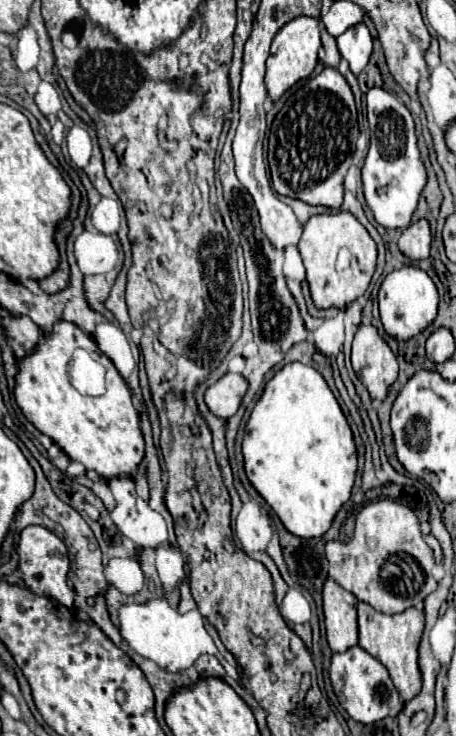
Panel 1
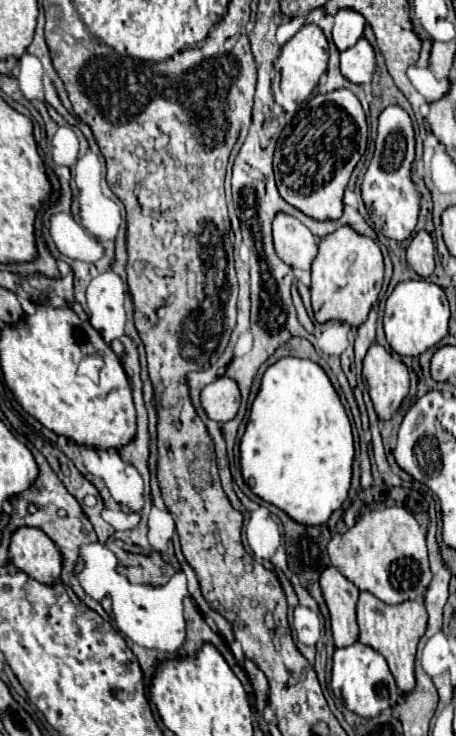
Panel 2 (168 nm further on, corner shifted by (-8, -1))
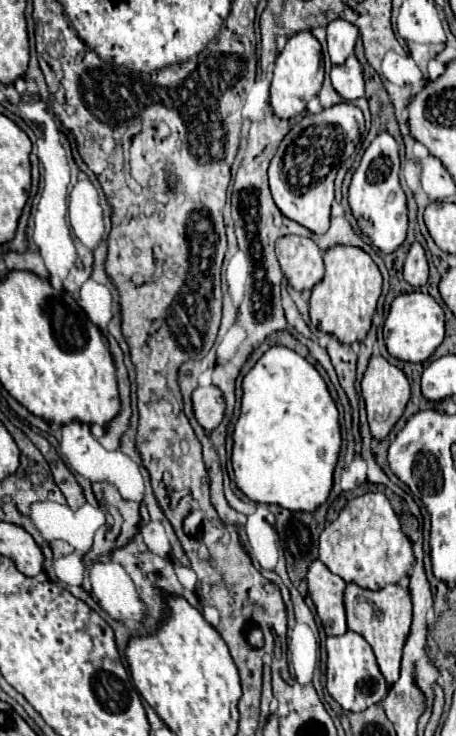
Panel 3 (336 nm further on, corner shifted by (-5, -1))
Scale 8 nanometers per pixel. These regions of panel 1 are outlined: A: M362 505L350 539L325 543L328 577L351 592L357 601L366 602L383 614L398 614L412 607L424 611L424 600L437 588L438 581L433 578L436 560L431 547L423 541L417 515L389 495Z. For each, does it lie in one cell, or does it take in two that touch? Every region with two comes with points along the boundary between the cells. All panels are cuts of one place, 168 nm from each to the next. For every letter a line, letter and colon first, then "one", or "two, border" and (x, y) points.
A: one

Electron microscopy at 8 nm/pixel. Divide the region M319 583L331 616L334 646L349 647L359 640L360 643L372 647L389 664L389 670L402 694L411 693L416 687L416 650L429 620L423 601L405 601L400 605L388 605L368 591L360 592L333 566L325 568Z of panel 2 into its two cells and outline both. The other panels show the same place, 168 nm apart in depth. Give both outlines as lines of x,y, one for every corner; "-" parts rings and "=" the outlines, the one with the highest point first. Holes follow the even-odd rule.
333,566
326,567
319,580
330,613
330,625
336,648
349,647
359,640
357,602
360,591
=
362,591
357,602
356,615
360,643
372,647
385,658
403,695
411,693
416,687
416,650
429,620
423,601
405,601
400,605
388,605
368,591

